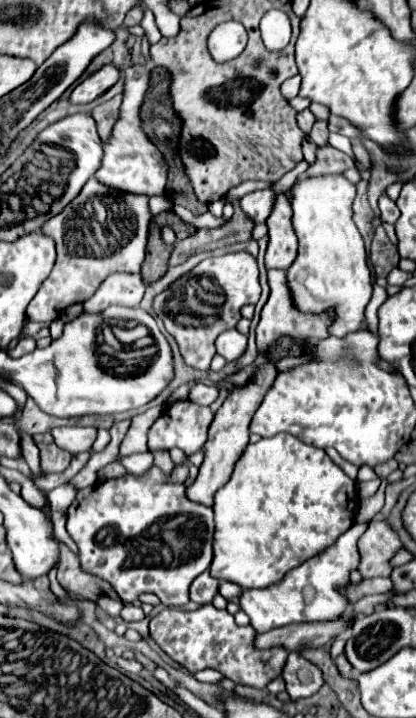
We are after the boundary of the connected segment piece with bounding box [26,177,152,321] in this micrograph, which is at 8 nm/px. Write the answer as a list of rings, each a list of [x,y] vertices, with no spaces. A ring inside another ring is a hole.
[[[90,179],[80,195],[72,199],[62,213],[54,215],[42,225],[46,235],[52,235],[56,241],[58,261],[48,275],[48,279],[40,285],[38,293],[28,305],[28,319],[30,321],[54,321],[58,315],[74,305],[84,303],[92,297],[92,293],[102,285],[102,281],[116,273],[116,271],[132,271],[140,273],[140,265],[146,255],[146,241],[148,241],[148,227],[152,221],[152,213],[148,207],[148,195],[126,193],[118,189],[110,189],[102,185],[98,179]],[[92,219],[98,219],[102,227],[102,237],[96,237],[96,225]],[[106,219],[116,219],[116,231],[106,225]]]

